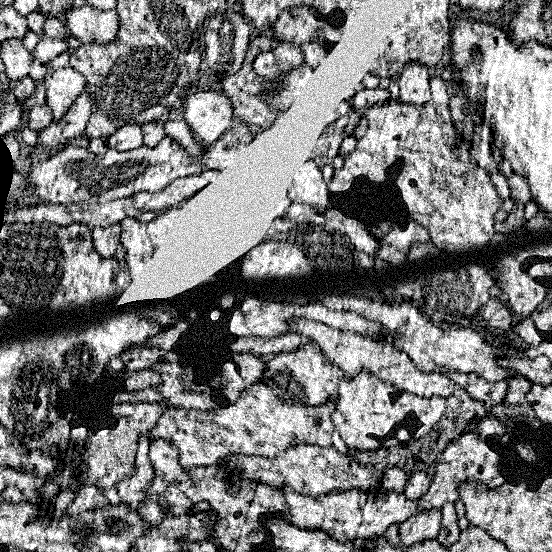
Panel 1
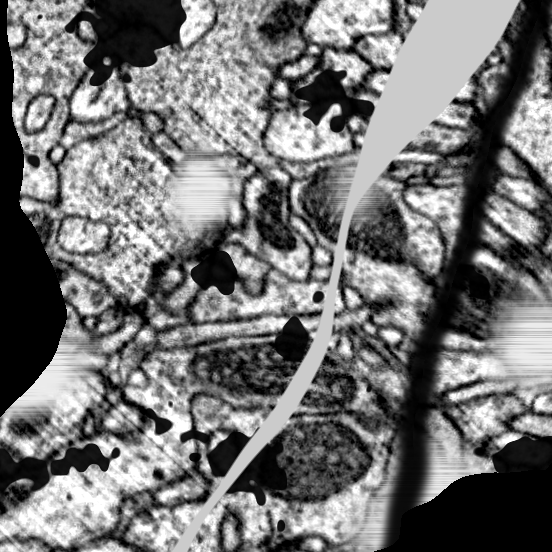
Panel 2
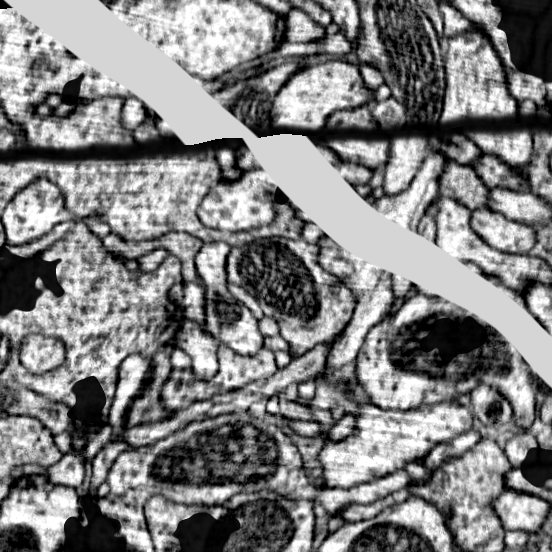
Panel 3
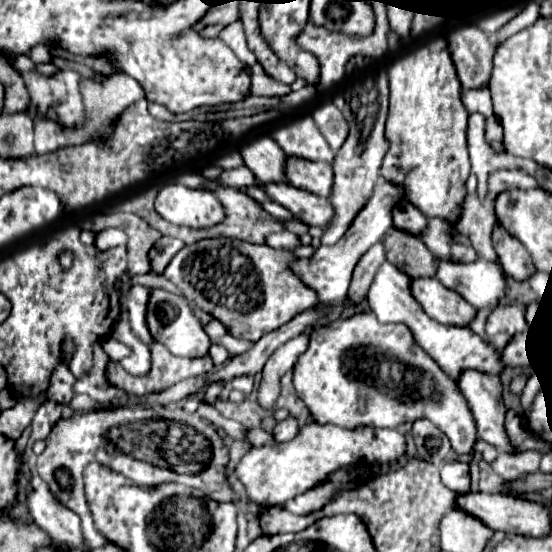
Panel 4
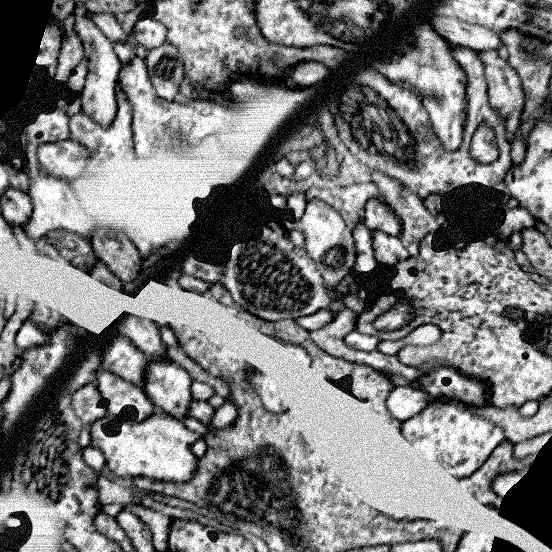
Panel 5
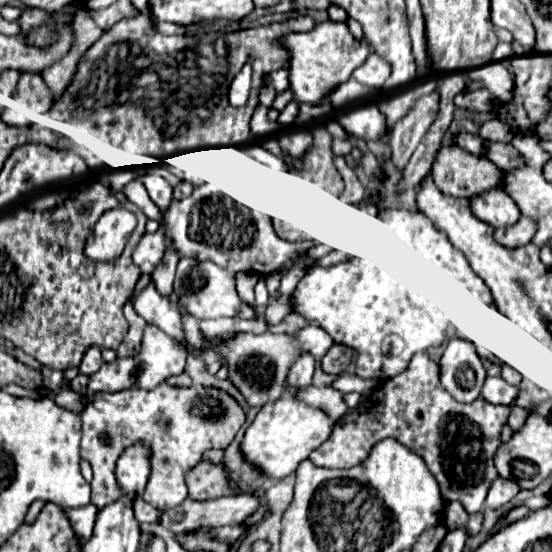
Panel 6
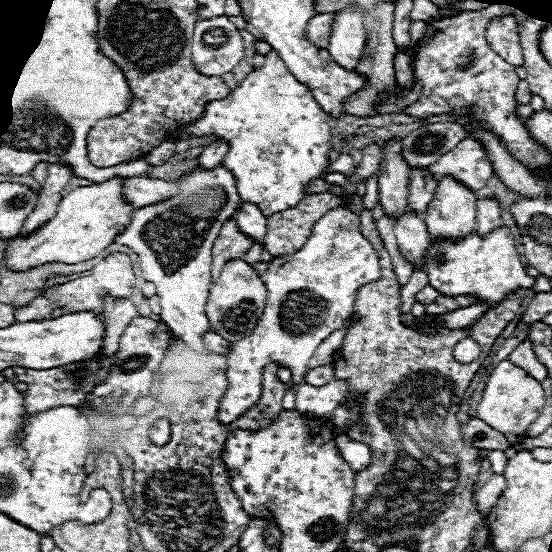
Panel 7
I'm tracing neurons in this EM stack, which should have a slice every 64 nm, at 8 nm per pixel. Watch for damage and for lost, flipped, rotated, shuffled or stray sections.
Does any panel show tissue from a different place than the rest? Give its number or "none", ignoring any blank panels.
1

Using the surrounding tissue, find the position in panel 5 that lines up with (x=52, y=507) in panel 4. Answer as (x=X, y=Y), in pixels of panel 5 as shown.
(x=509, y=120)

